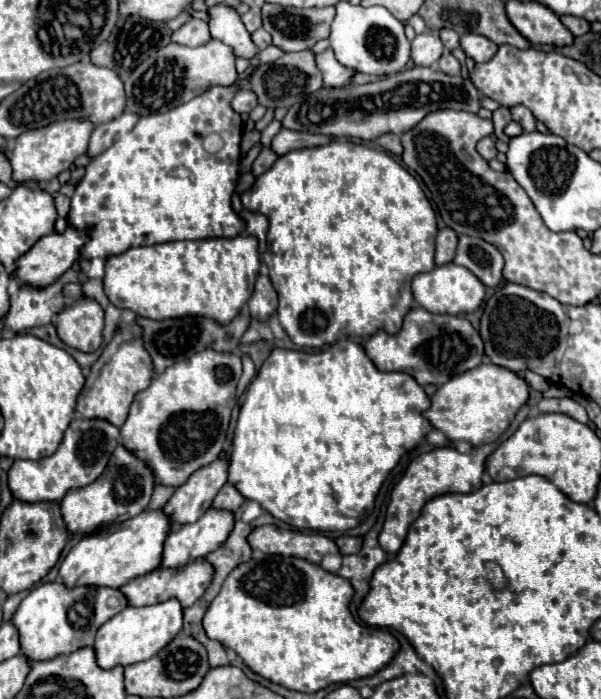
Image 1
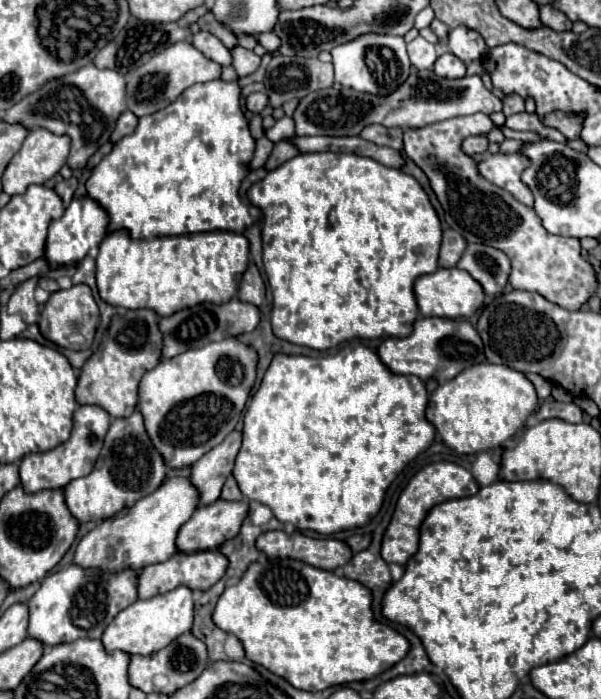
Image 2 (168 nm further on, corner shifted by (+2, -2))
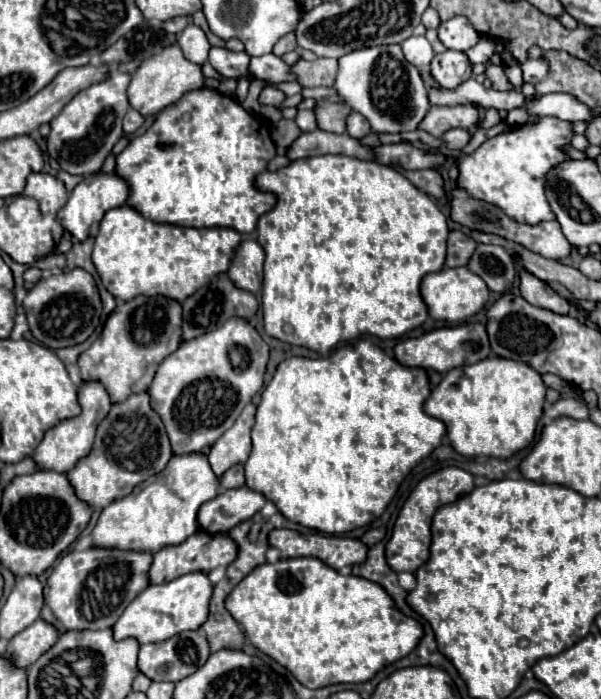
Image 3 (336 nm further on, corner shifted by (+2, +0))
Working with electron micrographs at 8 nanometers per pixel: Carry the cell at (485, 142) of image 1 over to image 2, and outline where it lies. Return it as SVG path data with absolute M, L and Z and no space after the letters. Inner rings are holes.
M470 136L462 142L462 150L470 156L484 154L484 152L488 152L488 138L486 136Z

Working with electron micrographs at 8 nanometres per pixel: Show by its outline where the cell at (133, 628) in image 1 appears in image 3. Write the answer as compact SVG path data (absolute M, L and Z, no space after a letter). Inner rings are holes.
M190 572L172 582L164 584L150 584L144 592L140 592L134 602L128 604L124 614L114 624L114 638L124 640L128 636L136 638L140 644L148 642L162 642L180 634L184 630L198 630L206 618L210 608L214 586L204 572Z

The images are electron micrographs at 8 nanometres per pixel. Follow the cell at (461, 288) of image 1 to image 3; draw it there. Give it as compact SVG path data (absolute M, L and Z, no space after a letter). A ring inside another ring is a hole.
M442 268L440 272L428 274L422 280L422 298L430 310L430 316L434 320L444 320L444 322L460 322L484 308L484 304L490 298L490 290L482 278L478 278L474 272L468 268Z

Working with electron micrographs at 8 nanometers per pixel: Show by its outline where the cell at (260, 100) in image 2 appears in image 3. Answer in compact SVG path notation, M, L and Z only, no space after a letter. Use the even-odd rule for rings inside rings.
M268 86L260 94L260 104L270 104L270 106L280 106L286 100L286 94L274 86Z

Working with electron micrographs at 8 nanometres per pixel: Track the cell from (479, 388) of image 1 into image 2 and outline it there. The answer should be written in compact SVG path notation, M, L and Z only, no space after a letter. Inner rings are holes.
M482 362L438 386L430 396L426 418L434 424L448 448L460 454L476 454L512 438L536 408L538 398L534 386L522 372Z

